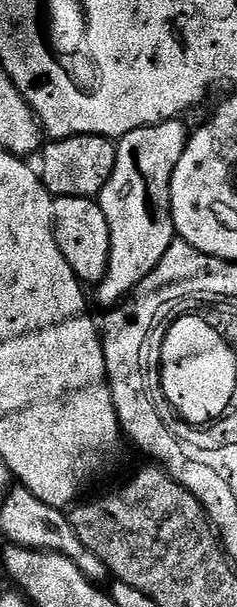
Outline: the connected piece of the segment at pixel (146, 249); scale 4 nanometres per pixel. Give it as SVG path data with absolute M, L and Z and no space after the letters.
M166 119L152 127L133 129L118 140L113 173L97 197L111 234L107 275L97 285L103 309L122 303L140 281L157 269L161 257L165 257L171 244L176 242L171 216L171 182L189 138L188 128L181 124L179 119Z

